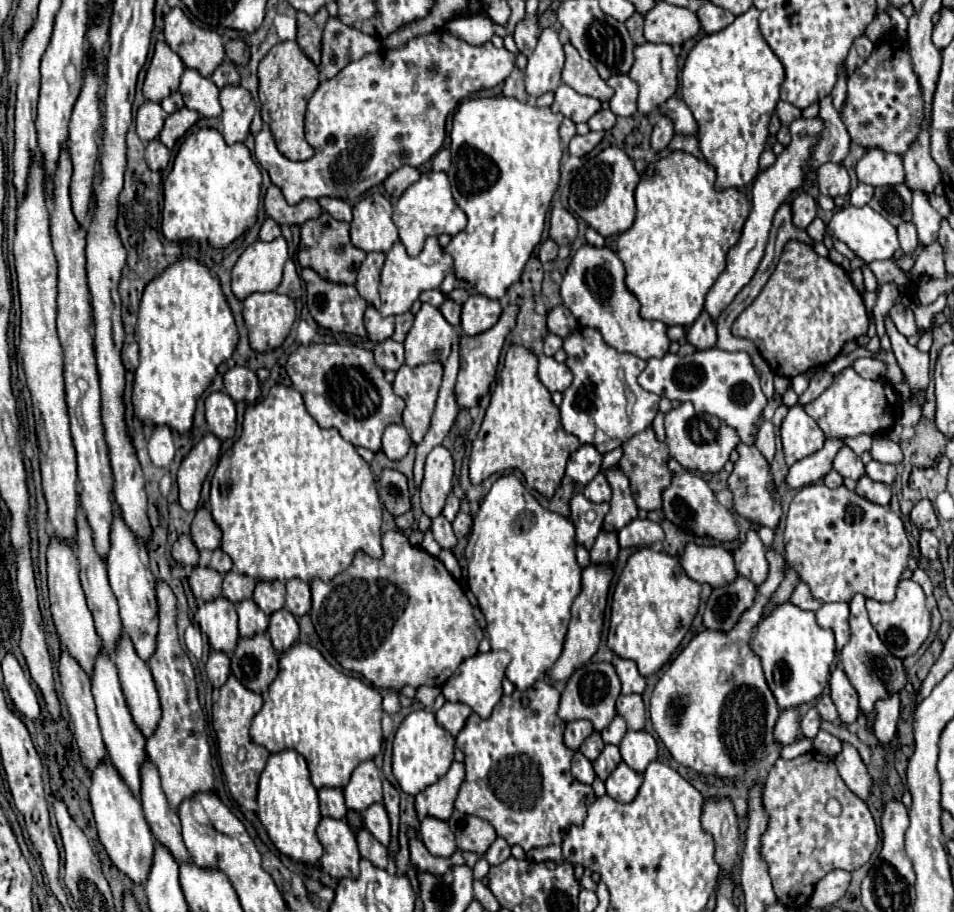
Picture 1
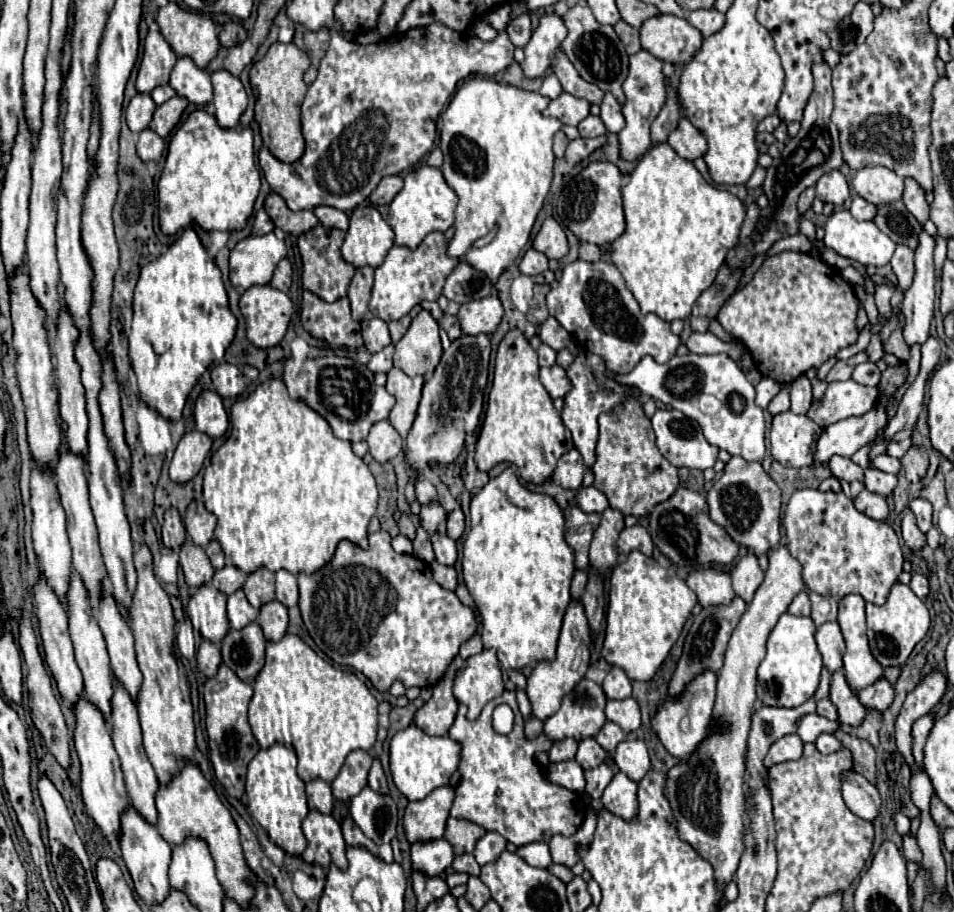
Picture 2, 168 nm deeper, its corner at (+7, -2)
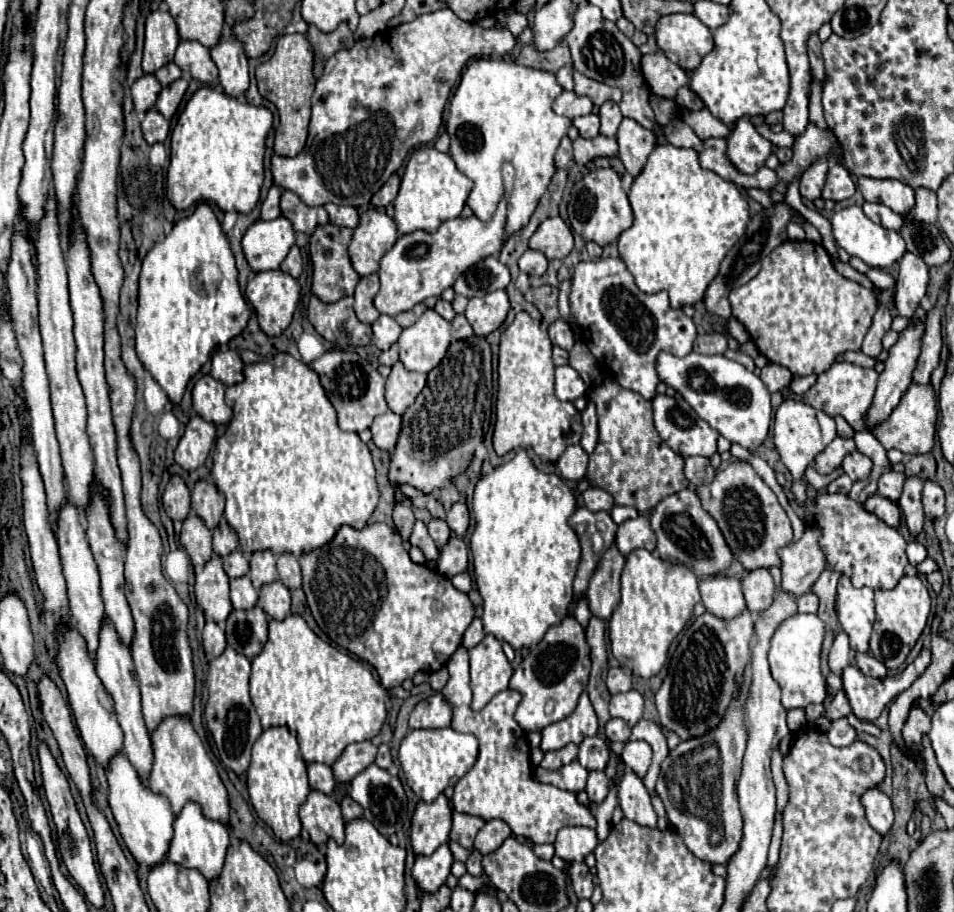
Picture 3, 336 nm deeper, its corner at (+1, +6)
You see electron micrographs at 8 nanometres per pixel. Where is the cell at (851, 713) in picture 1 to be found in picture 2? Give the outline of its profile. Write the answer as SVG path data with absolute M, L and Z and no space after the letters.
M839 669L837 673L831 675L831 691L829 691L829 699L831 699L833 705L837 707L839 723L857 727L857 725L863 721L867 709L861 707L861 703L859 703L859 699L857 699L857 693L847 685L845 675L843 675L841 669Z

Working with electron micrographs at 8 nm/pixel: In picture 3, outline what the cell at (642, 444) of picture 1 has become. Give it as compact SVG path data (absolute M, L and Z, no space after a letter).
M599 379L593 383L589 391L589 399L595 401L597 417L599 417L599 443L595 451L589 455L589 467L587 467L587 481L591 487L605 489L613 495L615 505L627 505L635 507L639 513L655 509L655 505L671 495L679 493L679 489L685 489L689 483L683 475L683 457L679 457L675 451L669 449L669 445L659 437L659 433L653 427L653 409L651 401L639 397L639 393L623 389L613 379Z

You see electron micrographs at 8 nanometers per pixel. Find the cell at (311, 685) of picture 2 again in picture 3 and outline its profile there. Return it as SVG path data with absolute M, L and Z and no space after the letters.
M297 613L287 615L283 621L269 621L269 639L263 651L251 661L251 699L261 719L263 729L286 726L297 737L299 751L305 763L325 763L333 765L343 749L361 739L373 739L387 715L385 697L387 689L371 675L371 671L357 659L341 653L323 639L319 639L305 619Z

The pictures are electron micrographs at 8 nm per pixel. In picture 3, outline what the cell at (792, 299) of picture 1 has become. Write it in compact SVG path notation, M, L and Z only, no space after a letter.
M785 241L763 259L757 277L729 293L729 303L733 315L745 325L759 353L769 361L787 367L793 375L803 377L811 373L819 375L827 371L845 351L861 349L863 337L867 335L877 309L877 295L873 289L839 275L823 245L811 241Z

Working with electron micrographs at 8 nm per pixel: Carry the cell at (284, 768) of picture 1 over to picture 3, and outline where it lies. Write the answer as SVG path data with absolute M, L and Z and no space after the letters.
M287 727L265 729L253 745L251 765L247 769L249 801L255 807L259 819L263 819L281 841L291 841L301 833L299 807L309 795L307 765L299 755L297 739Z

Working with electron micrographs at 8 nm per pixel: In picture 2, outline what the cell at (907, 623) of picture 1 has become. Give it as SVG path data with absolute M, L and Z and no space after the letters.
M895 583L891 587L891 595L885 605L877 607L867 603L867 637L869 647L875 659L883 665L903 665L911 655L913 647L927 635L929 631L929 611L925 603L903 583Z

